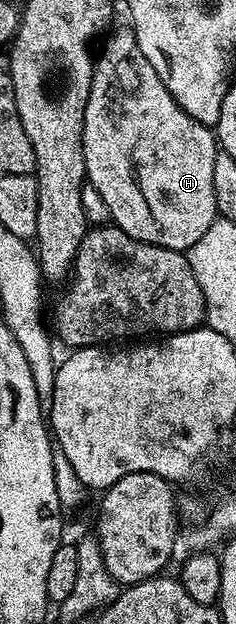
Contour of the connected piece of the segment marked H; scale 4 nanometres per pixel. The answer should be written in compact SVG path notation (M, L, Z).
M130 26L117 28L104 41L103 48L98 48L83 114L86 182L109 205L110 222L137 241L184 253L190 251L219 215L213 193L213 165L219 150L214 130L183 111L161 77L157 77L157 69L145 61L145 53L141 53Z

